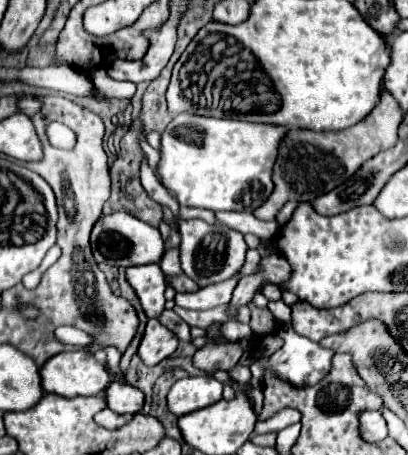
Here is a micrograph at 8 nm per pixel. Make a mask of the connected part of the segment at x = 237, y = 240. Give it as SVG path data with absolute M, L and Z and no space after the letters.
M178 218L180 228L180 262L186 276L190 276L200 286L208 286L214 282L228 280L240 272L240 264L246 258L246 242L244 236L224 224L208 224L204 220L184 220Z

